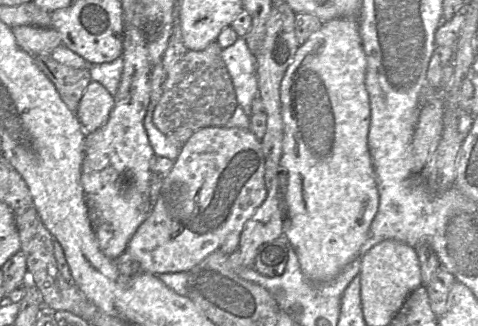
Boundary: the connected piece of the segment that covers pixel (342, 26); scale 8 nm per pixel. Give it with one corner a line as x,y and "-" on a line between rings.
337,18
325,22
300,45
280,85
284,137
280,166
283,173
284,234
295,250
305,276
315,284
334,279
367,247
370,225
378,207
378,188
368,146
371,121
365,76
367,59
359,21

